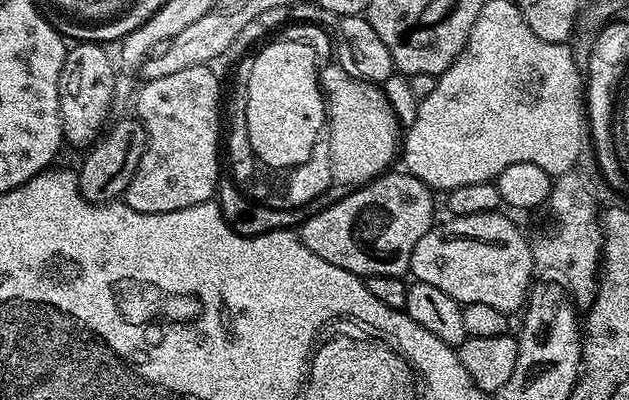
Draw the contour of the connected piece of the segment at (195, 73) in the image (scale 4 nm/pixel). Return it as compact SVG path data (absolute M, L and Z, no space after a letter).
M200 64L179 70L179 74L167 74L167 78L153 80L153 131L149 133L149 143L153 145L153 180L133 176L133 192L125 192L123 197L123 203L131 206L131 210L163 214L214 199L219 179L217 135L223 132L223 112L221 116L221 84L213 70Z

